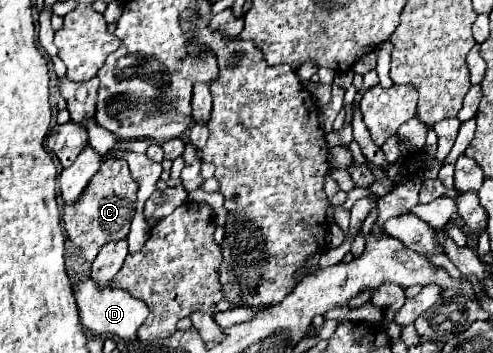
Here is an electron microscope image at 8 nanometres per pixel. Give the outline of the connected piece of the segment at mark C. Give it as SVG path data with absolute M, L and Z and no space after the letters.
M107 160L101 164L99 172L93 176L81 198L63 208L63 222L69 240L81 248L83 258L95 260L103 244L113 240L123 240L129 234L129 226L135 214L139 184L131 176L127 160Z

